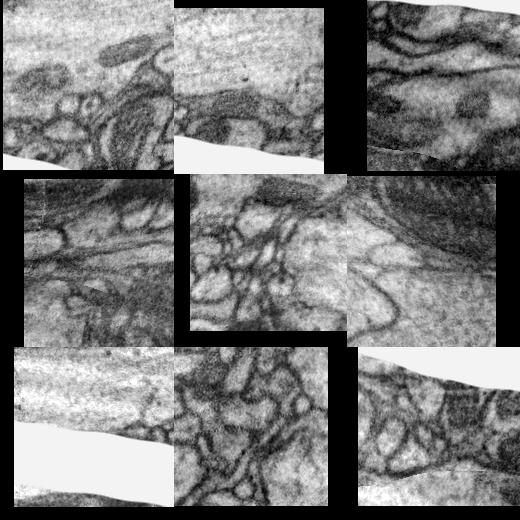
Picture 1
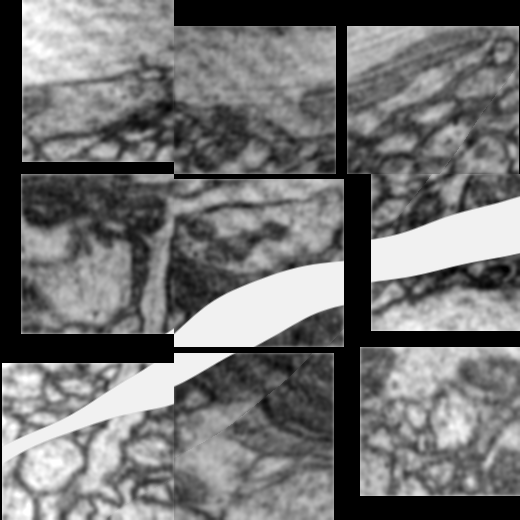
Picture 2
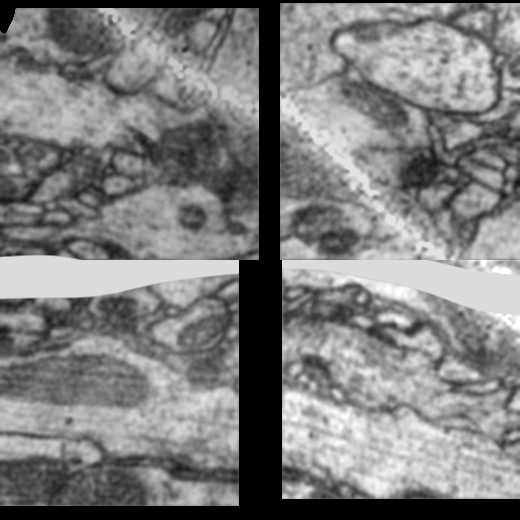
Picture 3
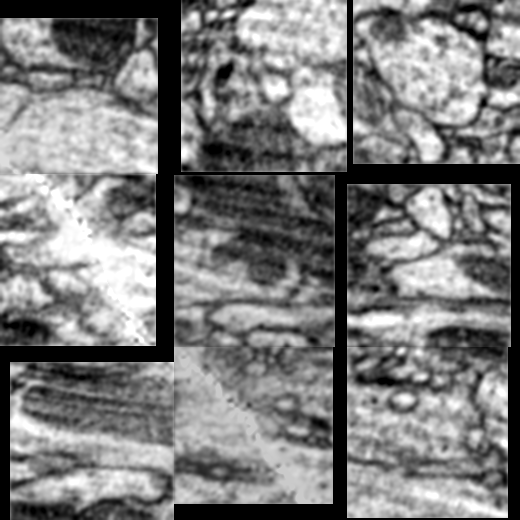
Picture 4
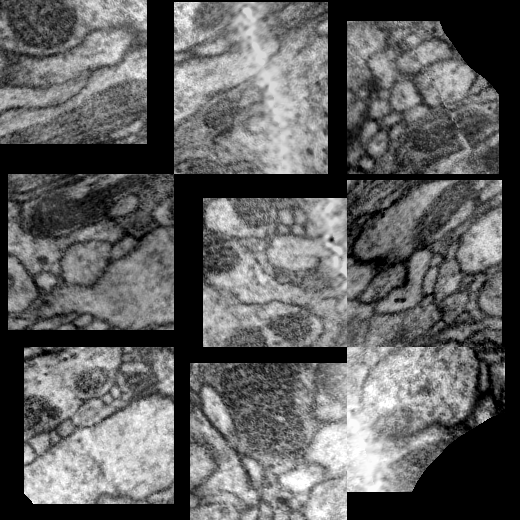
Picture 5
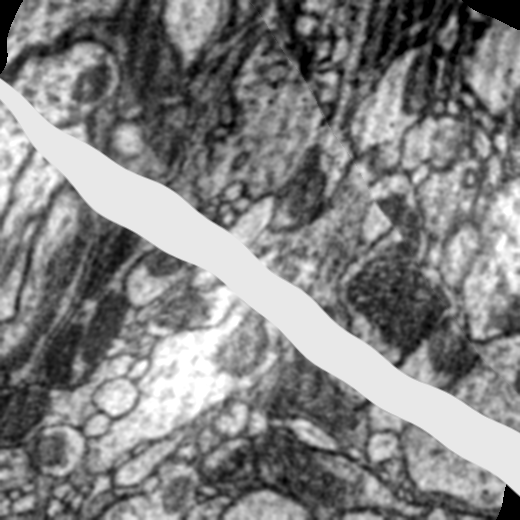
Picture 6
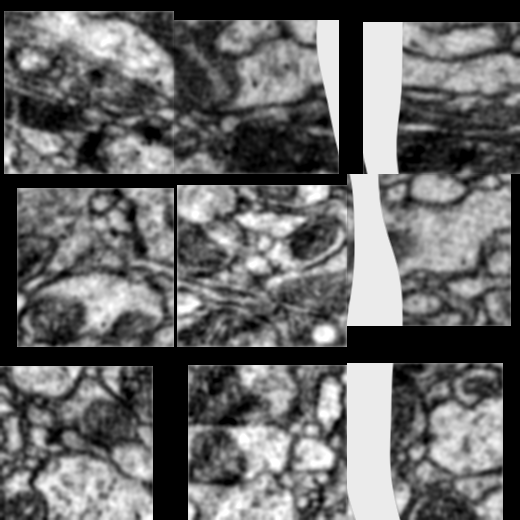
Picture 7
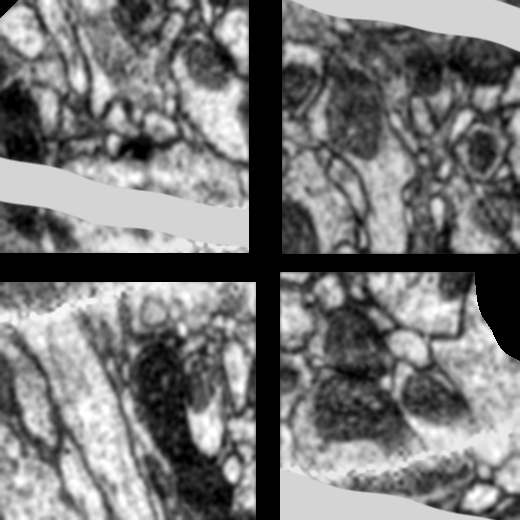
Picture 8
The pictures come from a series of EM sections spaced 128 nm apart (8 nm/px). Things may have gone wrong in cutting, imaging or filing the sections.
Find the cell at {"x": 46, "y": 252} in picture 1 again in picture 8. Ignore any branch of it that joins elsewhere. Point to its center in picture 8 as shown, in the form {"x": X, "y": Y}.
{"x": 20, "y": 24}

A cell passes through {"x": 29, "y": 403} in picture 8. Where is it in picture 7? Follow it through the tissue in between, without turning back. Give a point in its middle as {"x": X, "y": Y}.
{"x": 246, "y": 31}

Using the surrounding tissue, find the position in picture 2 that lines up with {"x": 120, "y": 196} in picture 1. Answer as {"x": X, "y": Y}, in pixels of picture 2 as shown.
{"x": 93, "y": 111}

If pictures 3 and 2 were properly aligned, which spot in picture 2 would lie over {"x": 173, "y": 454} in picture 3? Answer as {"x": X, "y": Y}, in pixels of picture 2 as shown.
{"x": 251, "y": 31}

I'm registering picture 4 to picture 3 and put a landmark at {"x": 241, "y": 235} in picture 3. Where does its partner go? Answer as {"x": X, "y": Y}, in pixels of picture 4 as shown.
{"x": 264, "y": 284}

